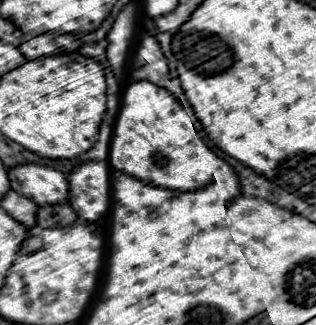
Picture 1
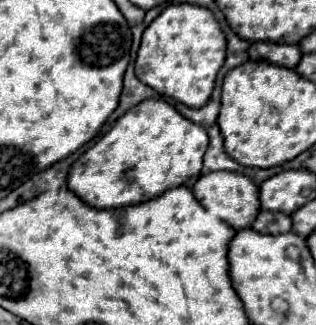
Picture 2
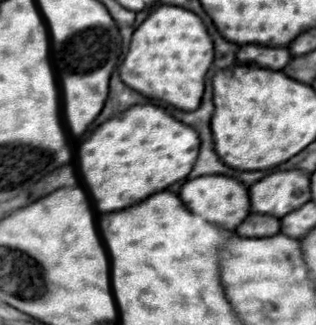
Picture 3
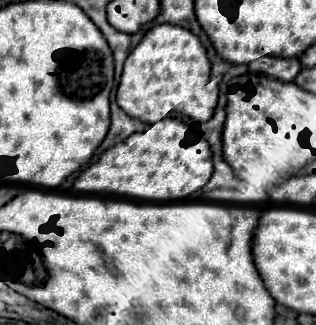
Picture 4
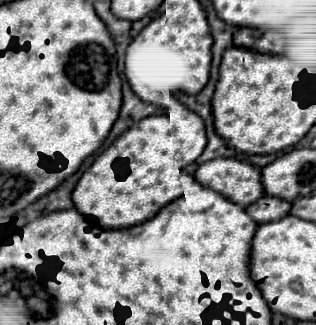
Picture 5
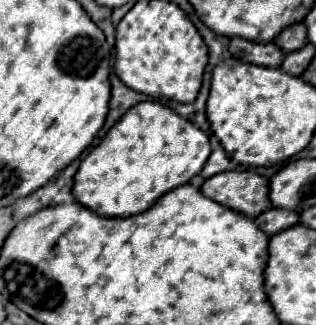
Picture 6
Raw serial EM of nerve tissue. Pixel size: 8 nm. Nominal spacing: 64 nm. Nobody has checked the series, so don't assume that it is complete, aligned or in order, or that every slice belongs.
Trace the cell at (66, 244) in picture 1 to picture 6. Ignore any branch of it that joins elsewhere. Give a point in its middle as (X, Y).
(306, 283)

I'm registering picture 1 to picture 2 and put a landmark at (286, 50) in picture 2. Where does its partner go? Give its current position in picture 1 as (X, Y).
(39, 41)

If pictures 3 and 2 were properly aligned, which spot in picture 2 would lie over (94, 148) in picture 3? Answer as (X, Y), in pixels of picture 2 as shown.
(114, 142)

